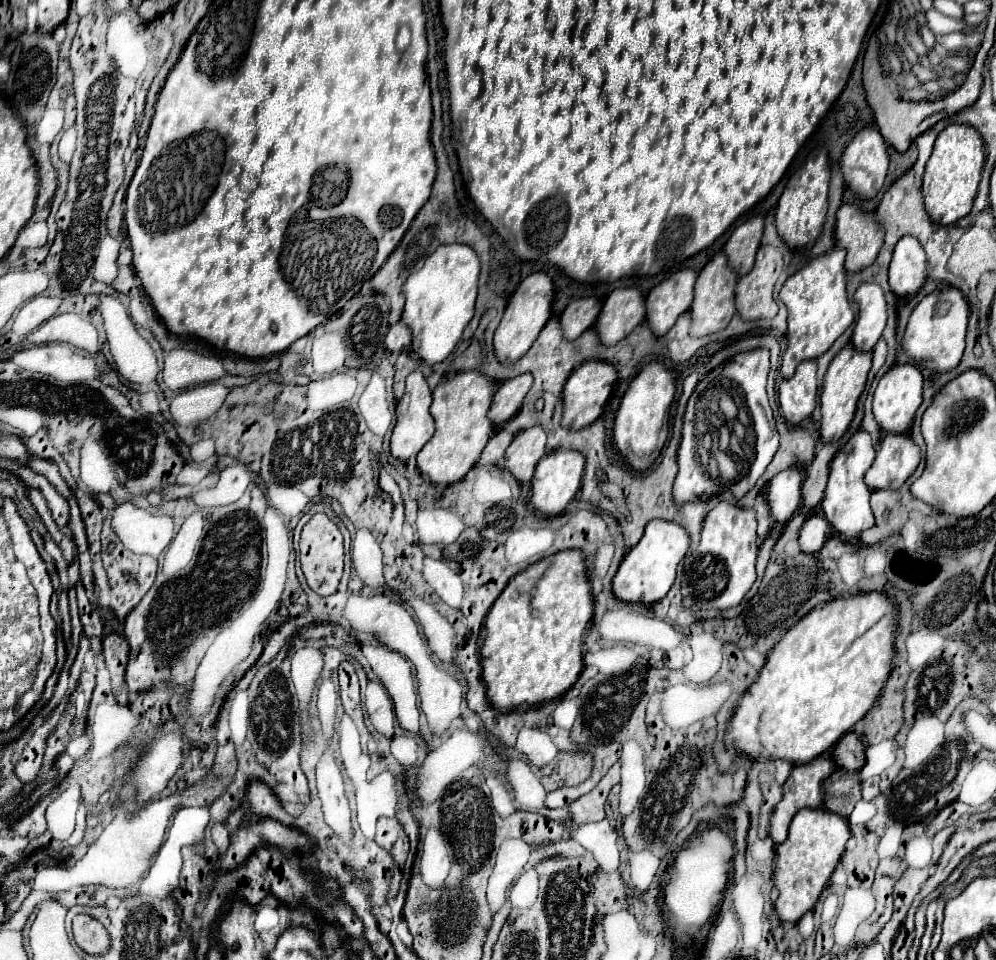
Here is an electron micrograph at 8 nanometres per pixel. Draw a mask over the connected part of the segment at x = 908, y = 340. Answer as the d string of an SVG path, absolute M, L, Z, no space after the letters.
M938 288L922 298L922 302L914 308L902 346L910 358L914 358L918 364L932 368L936 372L948 372L954 370L962 358L964 352L964 336L966 336L966 324L968 324L968 302L956 288Z

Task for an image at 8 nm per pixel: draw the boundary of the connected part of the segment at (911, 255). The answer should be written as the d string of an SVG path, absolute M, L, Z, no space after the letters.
M904 236L890 260L890 290L898 296L916 294L926 280L926 254L918 238Z

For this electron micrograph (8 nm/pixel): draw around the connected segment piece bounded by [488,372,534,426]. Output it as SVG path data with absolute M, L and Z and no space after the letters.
M526 372L526 374L520 374L516 378L500 382L500 386L492 398L492 406L488 410L488 416L494 424L500 426L500 424L508 422L518 412L524 396L528 394L528 390L532 386L532 380L534 380L532 374Z

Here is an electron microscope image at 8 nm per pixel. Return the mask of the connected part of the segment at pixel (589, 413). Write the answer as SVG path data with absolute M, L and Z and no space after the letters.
M586 360L574 372L568 376L564 384L564 416L562 416L562 426L568 428L582 428L586 424L592 424L596 418L600 418L604 404L612 392L612 384L616 382L618 372L610 362L604 360Z

